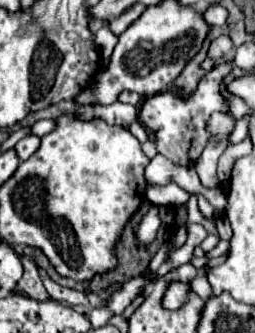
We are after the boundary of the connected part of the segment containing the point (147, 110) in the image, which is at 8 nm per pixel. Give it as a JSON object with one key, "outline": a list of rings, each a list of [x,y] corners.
{"outline":[[[227,62],[217,64],[207,76],[203,76],[203,80],[199,82],[199,88],[187,100],[179,98],[173,92],[161,92],[161,94],[149,96],[143,102],[143,106],[139,110],[139,122],[145,128],[149,128],[149,132],[153,132],[159,154],[167,156],[171,162],[181,164],[181,166],[191,166],[193,160],[201,156],[201,152],[209,140],[209,132],[207,132],[209,116],[213,112],[229,110],[225,104],[225,98],[219,94],[219,82],[223,76],[229,74],[229,70],[231,70],[231,66]]]}

